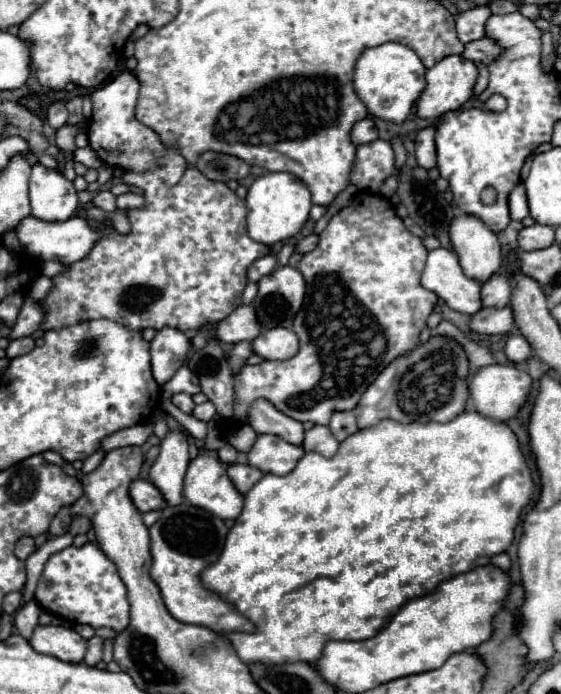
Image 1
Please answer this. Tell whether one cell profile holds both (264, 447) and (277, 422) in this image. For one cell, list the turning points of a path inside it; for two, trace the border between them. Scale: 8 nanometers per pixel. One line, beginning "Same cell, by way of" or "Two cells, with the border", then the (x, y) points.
Two cells, with the border (258, 435), (272, 434), (275, 436), (280, 436), (281, 438), (283, 438), (283, 440), (286, 440), (291, 444), (295, 444), (295, 446), (302, 445)

